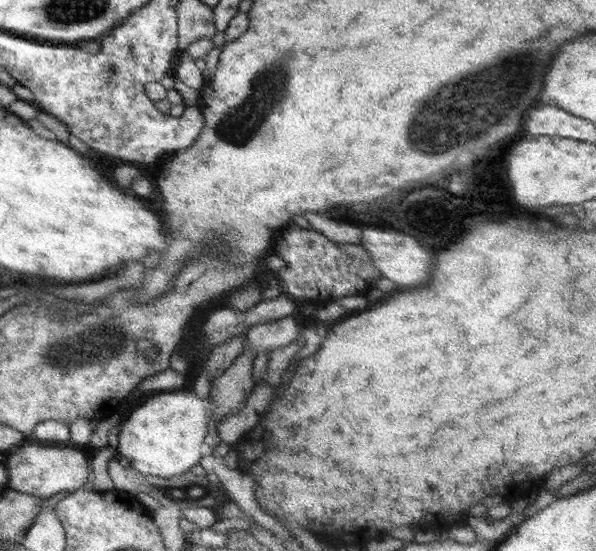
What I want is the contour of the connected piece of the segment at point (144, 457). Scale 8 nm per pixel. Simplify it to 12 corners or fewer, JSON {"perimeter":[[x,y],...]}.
{"perimeter":[[186,387],[120,424],[139,473],[184,474],[205,452],[214,403]]}

